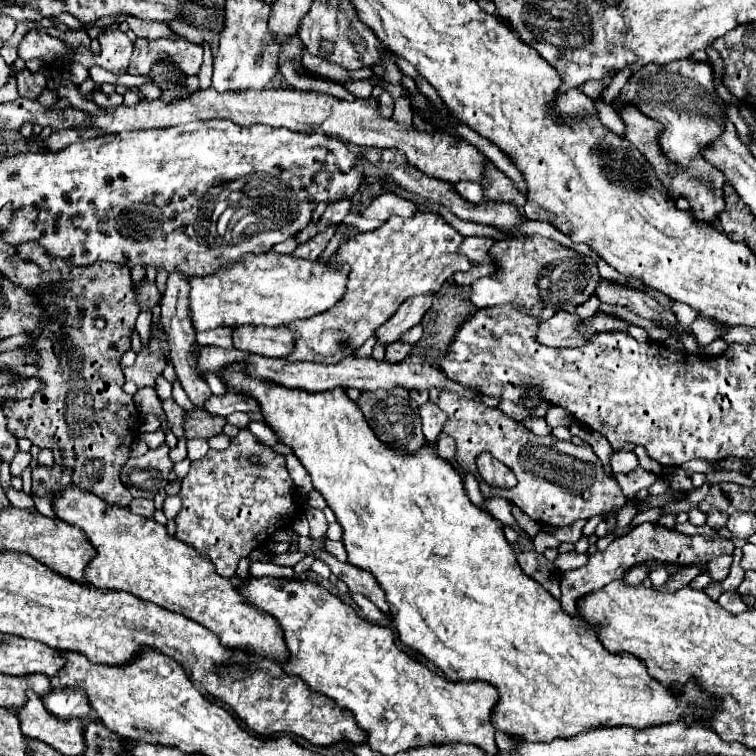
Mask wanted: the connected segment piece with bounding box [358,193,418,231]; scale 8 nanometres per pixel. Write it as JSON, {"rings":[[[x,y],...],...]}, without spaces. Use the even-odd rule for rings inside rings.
{"rings":[[[382,193],[382,195],[378,195],[378,197],[370,203],[370,207],[362,213],[366,227],[362,227],[362,225],[358,225],[358,227],[370,231],[370,229],[378,229],[390,215],[412,217],[412,215],[416,215],[416,213],[418,213],[418,205],[416,205],[414,201],[402,199],[402,197],[394,195],[394,193]]]}

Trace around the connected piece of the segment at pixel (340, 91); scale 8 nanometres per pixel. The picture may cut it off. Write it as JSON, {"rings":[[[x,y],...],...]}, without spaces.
{"rings":[[[294,37],[286,47],[282,47],[280,57],[280,73],[286,77],[288,85],[300,91],[316,91],[316,93],[326,93],[332,95],[336,99],[344,99],[344,101],[354,101],[356,97],[340,83],[334,83],[330,79],[322,79],[322,77],[314,77],[312,73],[308,73],[302,65],[302,43],[298,37]]]}

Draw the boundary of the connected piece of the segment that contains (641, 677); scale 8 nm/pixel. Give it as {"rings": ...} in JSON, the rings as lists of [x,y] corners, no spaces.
{"rings":[[[234,371],[234,375],[226,375],[224,383],[234,389],[234,391],[246,391],[246,395],[254,395],[258,399],[258,403],[262,403],[262,413],[266,417],[266,423],[278,433],[280,441],[290,445],[296,453],[296,457],[300,459],[300,463],[306,467],[306,471],[312,477],[312,485],[314,489],[318,489],[328,507],[336,513],[338,523],[344,529],[344,547],[348,551],[348,561],[352,565],[358,565],[364,571],[370,571],[376,581],[380,583],[380,587],[386,593],[386,601],[390,603],[390,613],[394,617],[400,641],[410,647],[416,649],[418,653],[422,653],[428,661],[432,661],[436,667],[442,669],[442,673],[446,675],[448,681],[486,681],[490,685],[494,685],[500,691],[500,701],[494,707],[494,727],[504,731],[510,737],[522,739],[522,741],[530,741],[530,743],[550,743],[552,739],[560,739],[560,737],[574,737],[582,731],[594,729],[594,727],[620,727],[620,725],[630,725],[634,729],[648,729],[652,725],[662,725],[662,723],[674,723],[674,721],[684,721],[686,725],[692,723],[704,723],[710,715],[718,713],[720,707],[720,699],[714,699],[712,695],[708,695],[698,681],[690,679],[684,687],[682,693],[676,693],[672,687],[662,685],[658,679],[650,677],[646,663],[636,659],[634,655],[610,655],[602,643],[598,643],[598,639],[594,639],[594,631],[590,631],[590,627],[586,627],[586,621],[582,617],[572,617],[568,615],[560,601],[554,599],[538,581],[534,581],[532,577],[528,577],[518,561],[516,555],[510,547],[510,543],[504,537],[502,531],[502,523],[496,521],[488,511],[482,511],[480,507],[476,507],[466,491],[464,491],[464,483],[460,473],[446,463],[444,459],[440,459],[436,455],[434,445],[426,445],[422,447],[422,451],[416,451],[414,455],[400,455],[394,449],[386,447],[376,435],[374,431],[370,431],[362,411],[358,409],[358,405],[354,401],[348,399],[348,395],[338,389],[338,391],[326,391],[322,395],[310,395],[308,391],[286,391],[286,387],[270,387],[270,383],[250,383],[250,379],[242,379],[242,375],[238,375],[238,371]]]}

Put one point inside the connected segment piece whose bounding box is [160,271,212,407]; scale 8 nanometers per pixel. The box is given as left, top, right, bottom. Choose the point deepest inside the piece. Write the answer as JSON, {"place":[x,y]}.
{"place":[175,319]}

